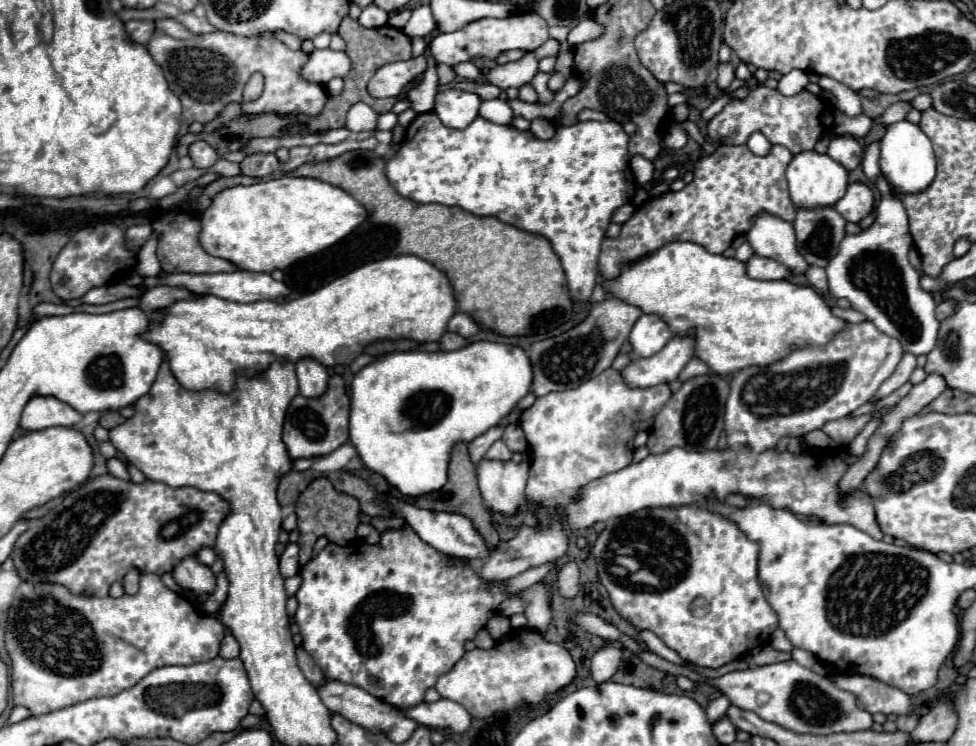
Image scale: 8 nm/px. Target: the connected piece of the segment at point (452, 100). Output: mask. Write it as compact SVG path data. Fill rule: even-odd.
M445 89L435 97L435 113L443 121L443 125L451 129L465 129L479 115L481 97L475 93Z

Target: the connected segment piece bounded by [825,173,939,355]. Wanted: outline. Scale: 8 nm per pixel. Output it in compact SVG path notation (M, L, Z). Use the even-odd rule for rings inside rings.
M883 173L877 177L875 187L881 193L877 217L871 227L861 229L857 235L845 235L839 243L839 253L825 267L829 289L835 299L849 299L851 307L863 313L879 331L899 339L907 353L927 355L935 347L939 331L939 321L935 319L935 299L931 293L921 289L921 275L907 259L913 239L903 203L893 197L891 187L883 181Z

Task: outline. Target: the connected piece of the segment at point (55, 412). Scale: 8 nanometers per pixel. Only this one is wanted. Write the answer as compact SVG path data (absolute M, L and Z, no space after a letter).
M33 397L23 409L21 427L25 431L39 431L57 425L71 427L81 419L83 415L79 411L55 397Z

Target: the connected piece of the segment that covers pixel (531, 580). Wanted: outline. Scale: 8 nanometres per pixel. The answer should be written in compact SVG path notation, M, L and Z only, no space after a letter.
M553 563L539 565L539 567L531 567L531 569L519 573L515 579L505 581L505 587L507 587L509 593L513 593L513 591L521 591L521 589L527 589L527 587L531 587L531 585L543 581L543 579L549 575L549 571L551 571L553 567L555 567Z

